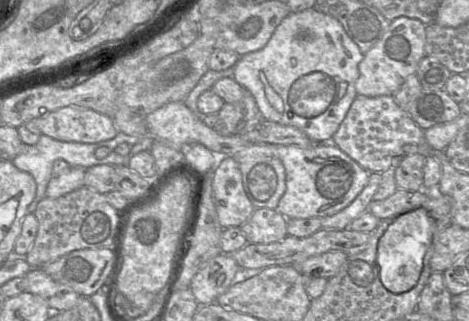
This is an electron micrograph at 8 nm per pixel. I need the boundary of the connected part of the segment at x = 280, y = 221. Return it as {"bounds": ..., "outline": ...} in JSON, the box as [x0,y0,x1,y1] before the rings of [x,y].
{"bounds":[241,208,287,244],"outline":[[[256,208],[241,226],[249,243],[269,244],[283,240],[287,235],[287,218],[277,209]]]}

